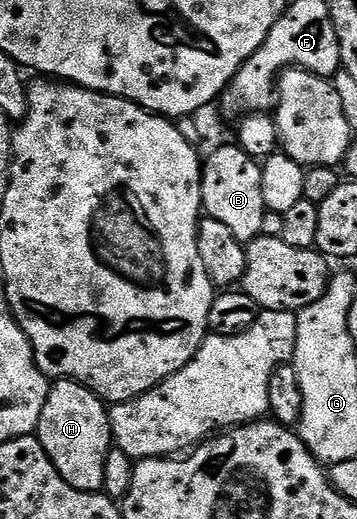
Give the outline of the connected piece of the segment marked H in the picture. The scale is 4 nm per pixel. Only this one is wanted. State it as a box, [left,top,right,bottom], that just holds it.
[35,379,113,491]

